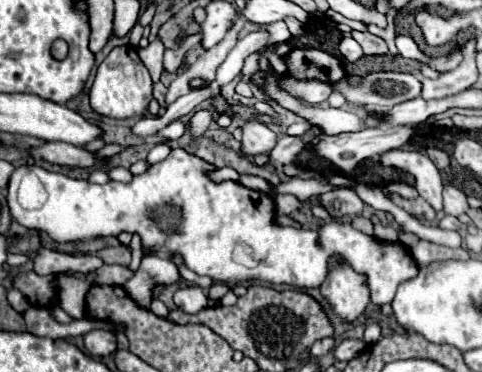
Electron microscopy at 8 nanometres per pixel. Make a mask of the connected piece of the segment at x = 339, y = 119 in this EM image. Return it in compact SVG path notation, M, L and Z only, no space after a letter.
M267 70L267 80L265 80L265 94L267 98L277 100L283 108L293 110L301 118L305 118L309 124L321 126L325 134L341 134L349 130L363 130L371 128L373 122L365 122L365 110L363 108L311 108L305 106L301 100L293 98L291 94L283 92L277 82L279 78Z

